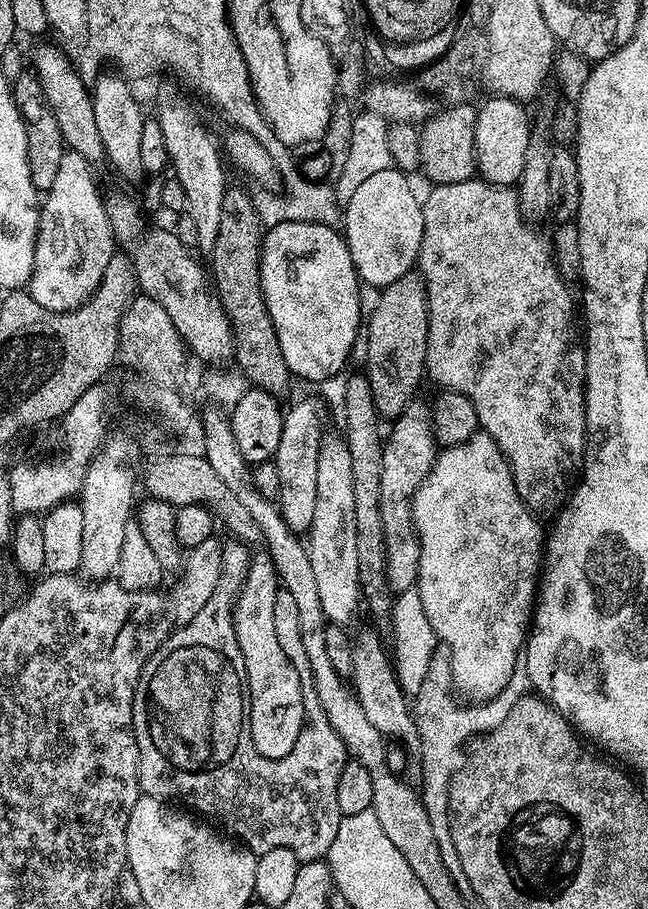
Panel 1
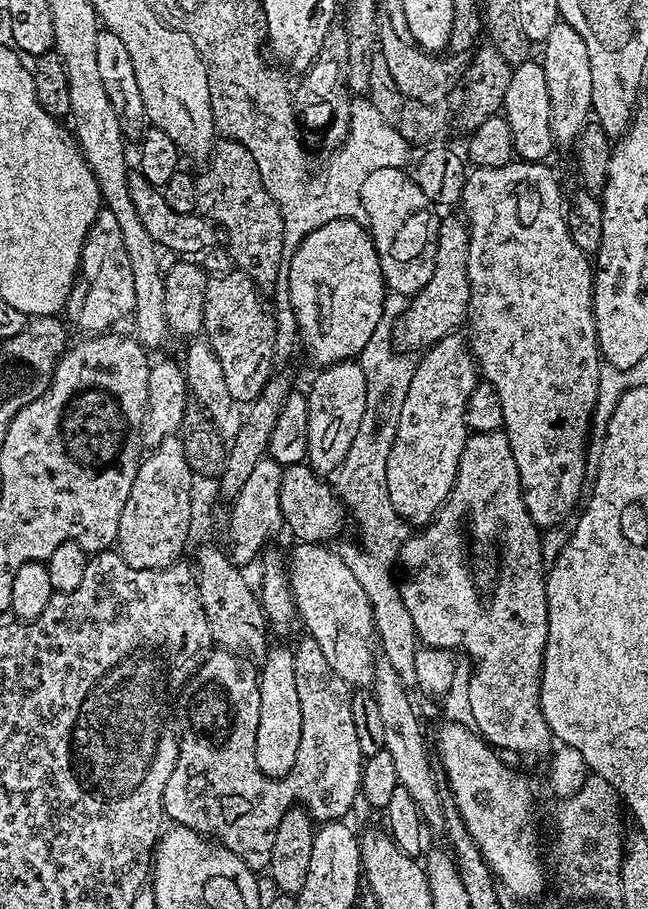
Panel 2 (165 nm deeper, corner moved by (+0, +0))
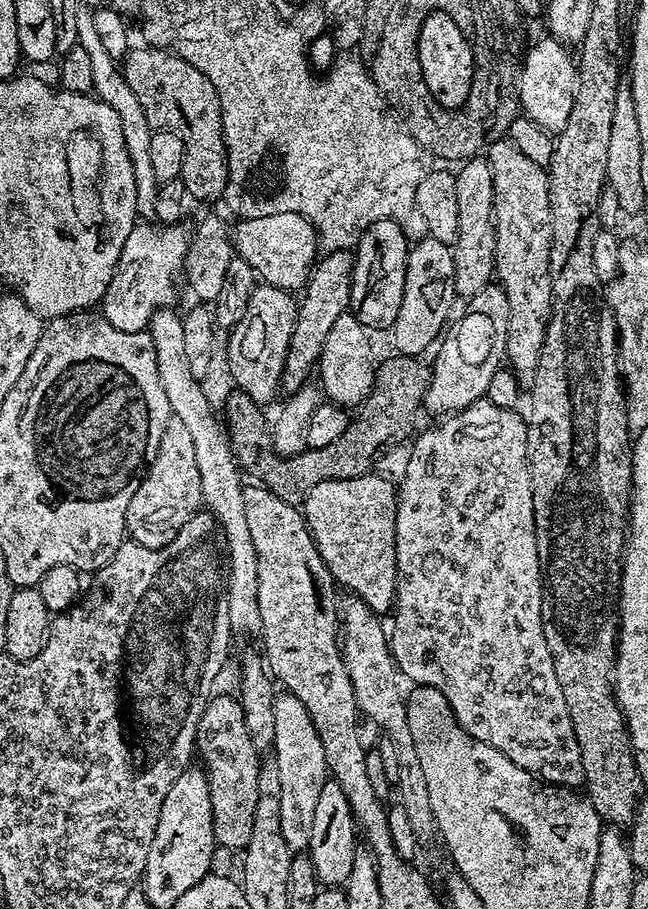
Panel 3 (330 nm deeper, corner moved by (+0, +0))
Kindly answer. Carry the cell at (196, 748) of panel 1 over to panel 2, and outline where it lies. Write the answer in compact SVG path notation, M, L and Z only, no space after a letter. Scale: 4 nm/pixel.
M307 634L301 635L301 637L301 640L294 644L294 651L292 653L294 658L294 682L298 682L298 702L302 710L302 738L298 742L298 758L294 758L292 769L286 775L279 778L267 776L258 770L258 762L254 758L256 719L260 709L260 682L257 669L254 667L253 661L246 660L244 657L236 655L235 652L212 650L204 657L204 661L200 663L196 673L186 685L186 696L188 692L187 728L180 736L179 755L176 758L174 772L170 774L170 779L167 780L166 790L164 791L164 815L173 825L181 824L190 830L199 832L205 838L215 840L217 844L221 844L226 850L238 854L238 858L242 858L242 862L246 862L246 866L253 870L267 869L270 862L270 854L272 853L272 843L274 842L276 827L278 822L282 822L282 814L286 814L288 809L302 806L304 811L316 822L344 820L347 817L347 812L355 806L356 800L358 804L358 797L360 796L360 772L364 769L366 757L362 754L362 750L359 749L357 728L354 726L353 721L353 711L351 709L353 689L345 680L338 678L338 674L334 674L330 662L326 662L326 658L322 655L318 642L314 642L314 638Z

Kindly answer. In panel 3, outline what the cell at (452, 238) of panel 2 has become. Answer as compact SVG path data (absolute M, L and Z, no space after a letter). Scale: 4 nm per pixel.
M476 154L471 157L460 169L455 169L456 189L458 190L458 234L456 235L455 244L451 245L452 257L454 258L454 282L456 283L456 295L460 298L471 298L474 294L478 294L478 290L482 290L487 284L493 283L494 273L496 270L496 221L492 219L494 214L494 176L492 168L489 166L487 159L483 155Z

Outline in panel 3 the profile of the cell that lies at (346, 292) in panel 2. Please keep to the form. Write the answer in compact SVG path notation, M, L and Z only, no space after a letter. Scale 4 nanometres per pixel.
M379 220L374 222L356 242L354 249L354 263L352 265L352 302L351 311L356 321L369 330L375 328L391 329L396 324L398 310L402 310L402 294L406 286L406 262L410 240L404 237L405 229L393 220Z

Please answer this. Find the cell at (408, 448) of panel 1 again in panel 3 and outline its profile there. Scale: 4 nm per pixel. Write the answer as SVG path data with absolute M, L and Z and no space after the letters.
M496 282L487 284L485 288L478 290L478 294L474 294L467 304L469 312L443 333L435 349L436 361L431 361L430 364L432 377L424 395L424 408L432 411L436 418L461 412L463 408L485 399L490 378L494 378L494 374L506 360L510 302L503 288Z

